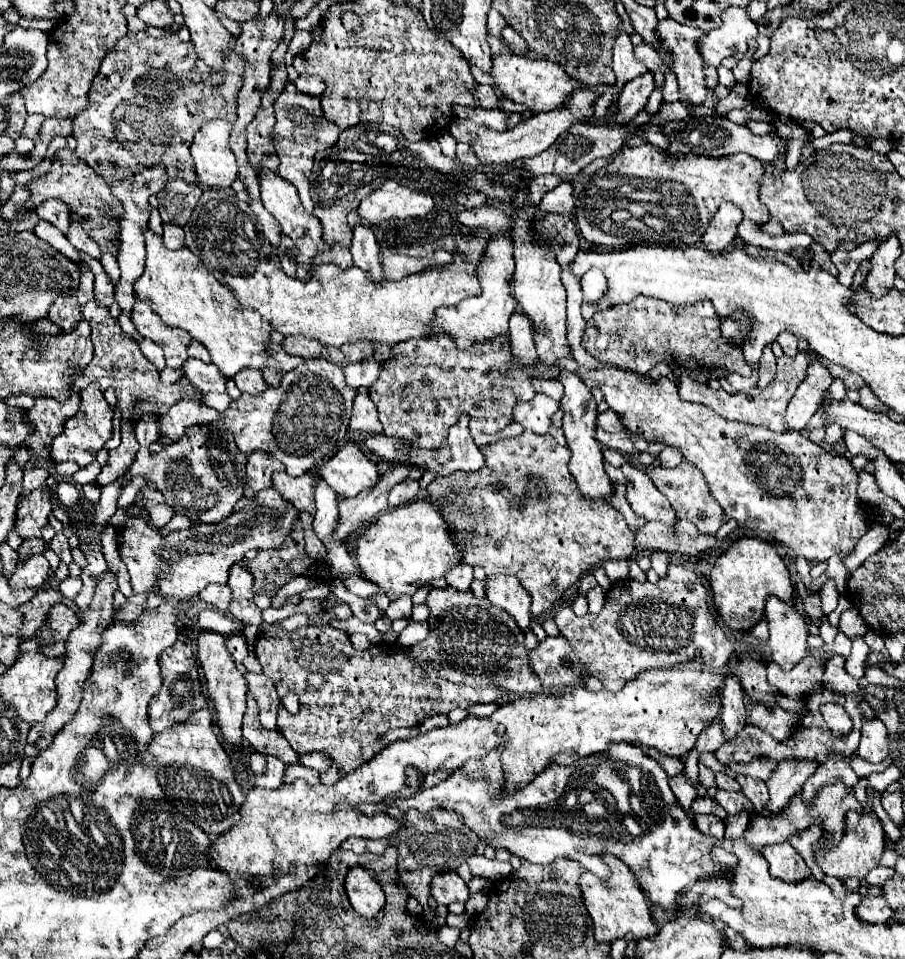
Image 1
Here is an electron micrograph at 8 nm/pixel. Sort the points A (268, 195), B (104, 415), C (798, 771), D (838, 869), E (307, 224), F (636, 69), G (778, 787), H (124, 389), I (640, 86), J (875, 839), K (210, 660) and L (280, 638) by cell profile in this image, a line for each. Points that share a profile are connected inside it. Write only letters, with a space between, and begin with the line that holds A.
A E
B
C G
D J
F
H
I
K
L

